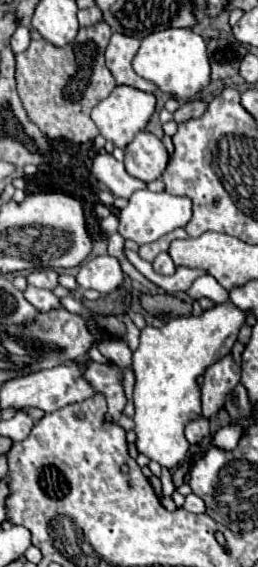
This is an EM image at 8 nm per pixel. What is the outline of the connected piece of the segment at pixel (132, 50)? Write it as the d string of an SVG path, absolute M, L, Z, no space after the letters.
M113 34L111 40L109 40L109 46L105 50L107 68L111 70L117 84L133 86L133 88L143 90L143 92L155 92L155 84L149 84L147 80L141 80L141 76L137 76L131 68L131 62L133 62L137 50L139 50L139 40L137 38Z

